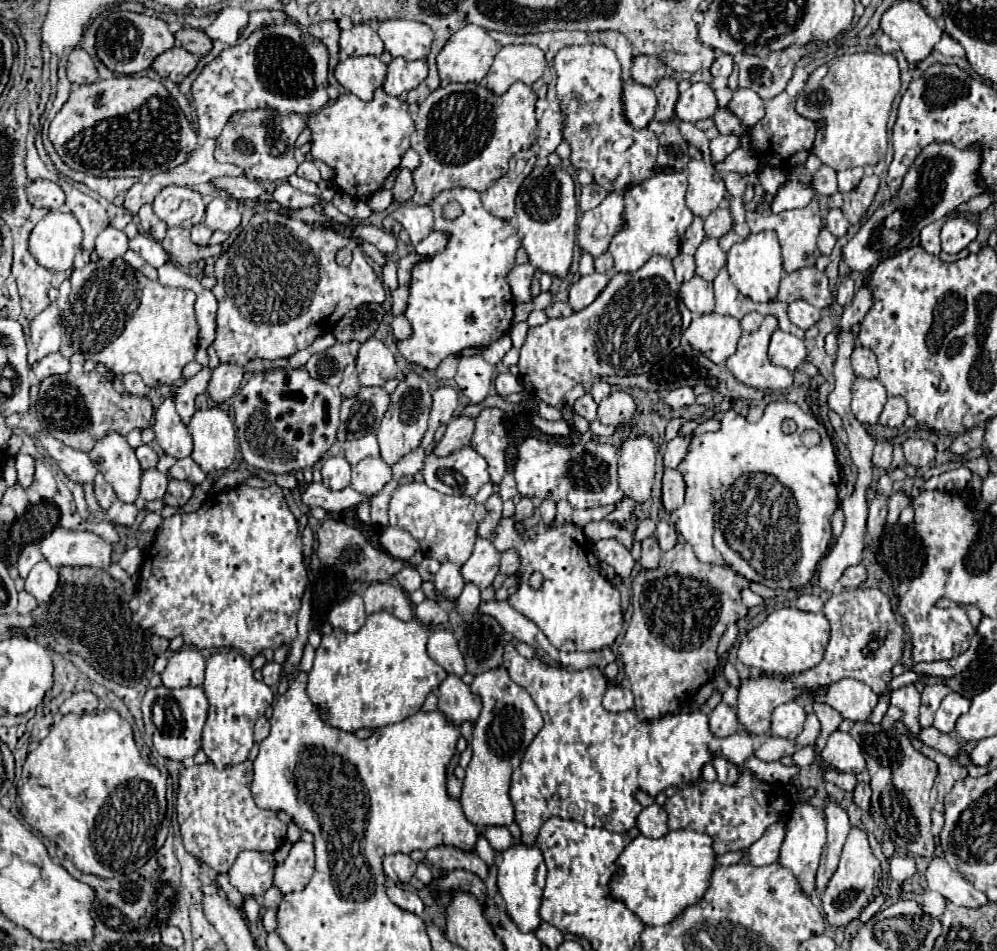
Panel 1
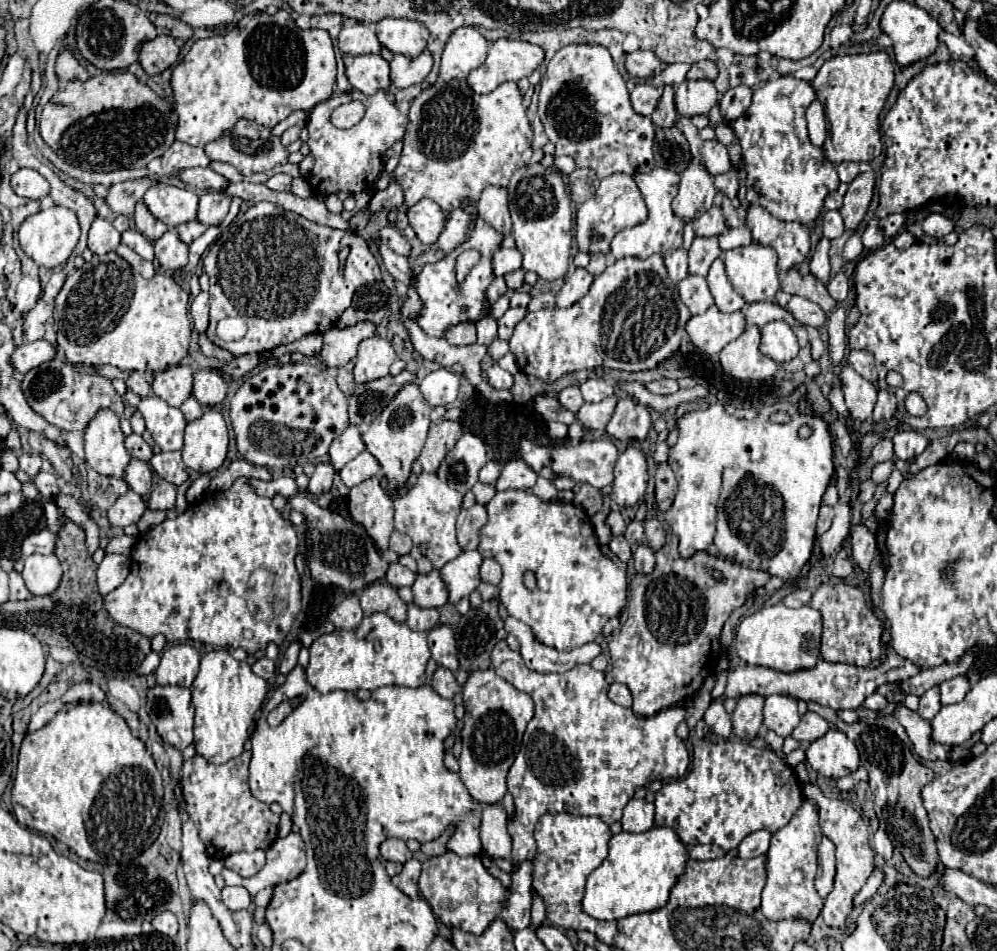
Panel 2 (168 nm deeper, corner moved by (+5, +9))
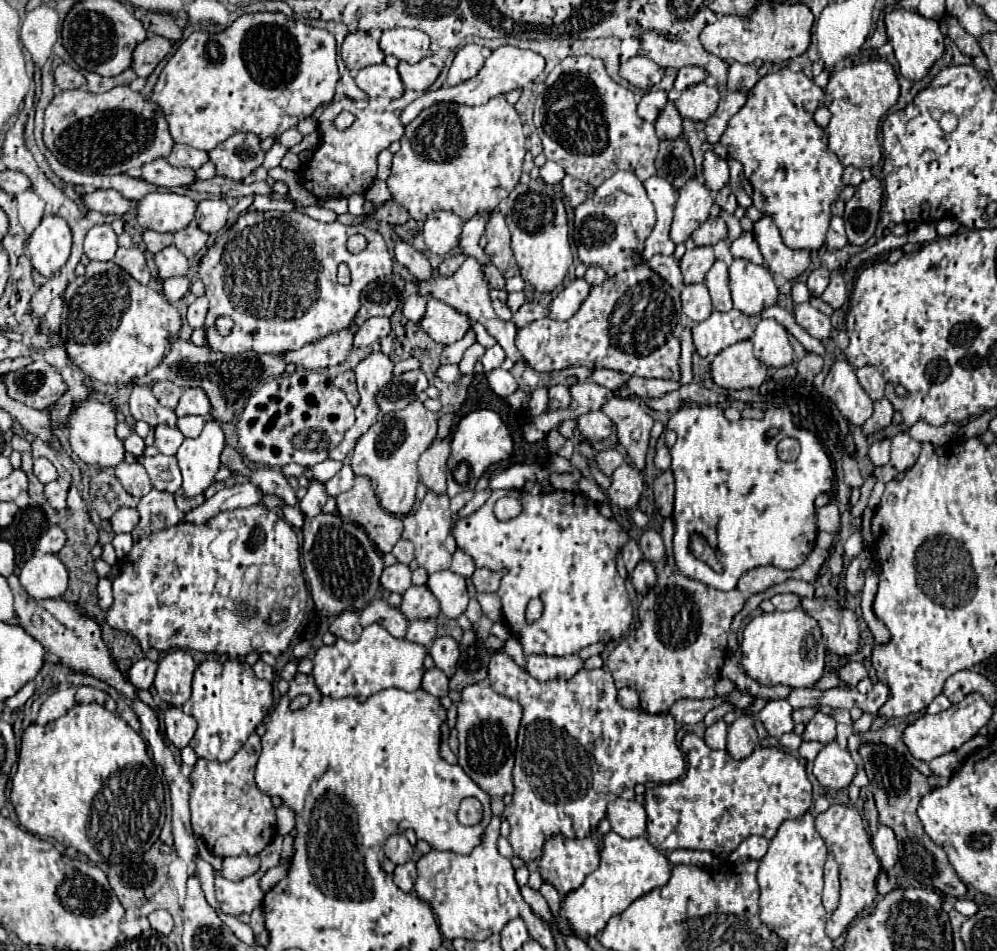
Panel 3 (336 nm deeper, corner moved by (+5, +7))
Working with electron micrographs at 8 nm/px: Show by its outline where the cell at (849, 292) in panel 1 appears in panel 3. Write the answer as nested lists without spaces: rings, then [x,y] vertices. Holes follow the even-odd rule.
[[[833,273],[831,275],[831,283],[823,291],[821,299],[825,303],[829,303],[833,309],[839,309],[847,301],[847,287],[845,287],[845,279],[843,279],[841,273]]]

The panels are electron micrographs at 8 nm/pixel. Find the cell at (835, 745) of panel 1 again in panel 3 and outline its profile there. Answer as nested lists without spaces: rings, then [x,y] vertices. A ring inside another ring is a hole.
[[[835,741],[827,743],[813,765],[813,775],[827,789],[845,789],[855,777],[855,761],[847,749],[841,749]]]

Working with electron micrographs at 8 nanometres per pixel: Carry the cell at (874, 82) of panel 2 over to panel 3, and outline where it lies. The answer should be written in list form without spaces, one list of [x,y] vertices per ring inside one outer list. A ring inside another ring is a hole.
[[[869,61],[855,67],[845,67],[831,75],[825,87],[825,107],[831,111],[831,123],[827,127],[829,149],[839,157],[843,165],[857,169],[871,169],[881,161],[881,142],[877,139],[881,119],[899,99],[899,81],[895,69],[883,61]]]

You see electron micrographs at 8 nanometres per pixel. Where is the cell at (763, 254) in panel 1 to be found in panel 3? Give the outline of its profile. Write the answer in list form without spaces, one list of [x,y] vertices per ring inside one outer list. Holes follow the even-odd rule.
[[[735,259],[729,267],[729,289],[733,297],[733,307],[747,317],[757,317],[763,309],[777,303],[777,285],[767,267],[755,265],[747,259]]]

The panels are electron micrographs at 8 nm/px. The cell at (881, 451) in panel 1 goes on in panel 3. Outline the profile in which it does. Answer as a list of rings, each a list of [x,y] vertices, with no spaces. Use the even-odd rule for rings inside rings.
[[[883,439],[883,441],[871,445],[869,459],[873,461],[873,465],[887,465],[889,463],[889,447],[891,447],[891,439]]]

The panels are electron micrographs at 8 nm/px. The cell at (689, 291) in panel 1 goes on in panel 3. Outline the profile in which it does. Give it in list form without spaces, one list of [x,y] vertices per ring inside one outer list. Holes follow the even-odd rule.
[[[703,283],[687,285],[687,287],[681,291],[681,301],[683,301],[683,313],[685,313],[693,323],[705,321],[705,319],[711,315],[711,311],[713,311],[709,291],[707,291],[707,287],[705,287]]]

